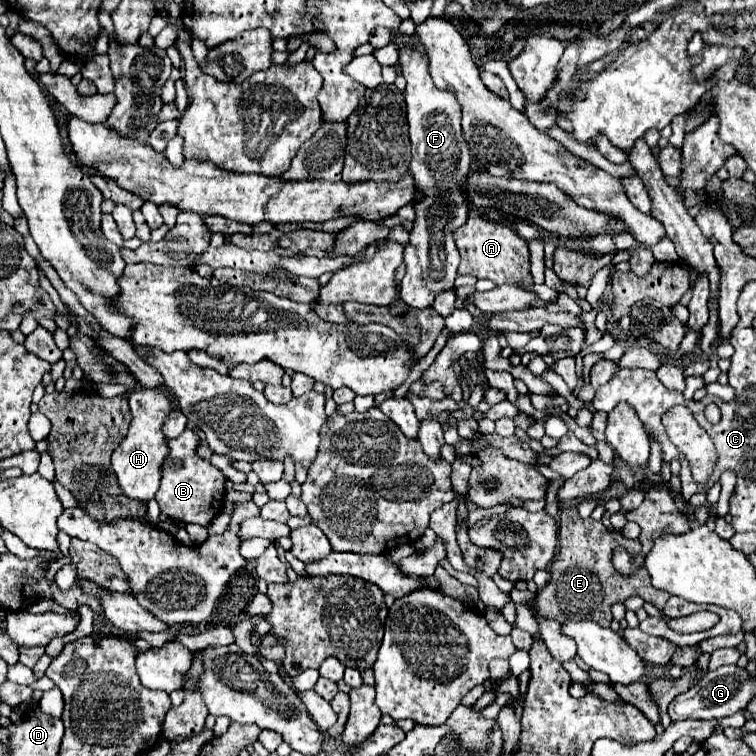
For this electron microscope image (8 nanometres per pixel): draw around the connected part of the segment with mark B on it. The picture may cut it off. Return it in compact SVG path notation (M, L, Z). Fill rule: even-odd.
M185 429L177 439L169 439L167 447L169 447L169 455L163 461L161 487L155 495L161 513L165 513L169 519L183 523L209 525L217 511L217 497L223 497L225 493L225 477L209 461L197 455L199 437L195 431Z

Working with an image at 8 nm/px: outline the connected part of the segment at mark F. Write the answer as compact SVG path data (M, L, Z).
M411 19L401 21L399 35L409 37L399 47L399 65L401 75L407 79L405 103L407 103L407 123L409 123L409 139L413 149L413 159L409 163L409 171L415 179L419 193L423 199L415 203L417 219L413 223L411 241L405 247L405 265L407 273L399 287L399 299L409 309L425 309L431 307L433 299L453 287L459 267L459 251L453 243L453 231L465 223L467 215L467 195L461 191L461 183L465 183L465 175L471 169L471 153L461 133L461 105L451 91L437 89L429 75L429 59L425 55L425 47L415 39L415 23Z

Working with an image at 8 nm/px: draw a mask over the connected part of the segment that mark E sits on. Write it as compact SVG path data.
M569 503L559 513L559 551L551 563L551 579L545 589L537 595L537 615L549 615L559 623L565 621L595 621L601 627L609 627L613 621L611 607L615 603L623 603L625 599L637 595L647 603L653 603L657 609L665 607L671 595L665 591L657 591L649 583L649 573L641 567L635 569L631 575L621 575L615 571L611 563L611 555L615 547L631 547L639 545L637 539L625 539L621 533L609 533L601 521L595 519L581 519L577 513L577 503Z

